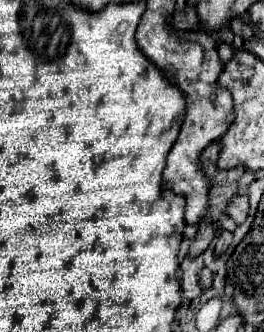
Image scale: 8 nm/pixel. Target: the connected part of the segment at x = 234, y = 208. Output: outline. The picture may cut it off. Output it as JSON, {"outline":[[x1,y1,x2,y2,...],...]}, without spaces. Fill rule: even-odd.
{"outline":[[234,195,230,203,226,205,226,213,234,219,236,225,240,225,248,215,248,197,246,195]]}

